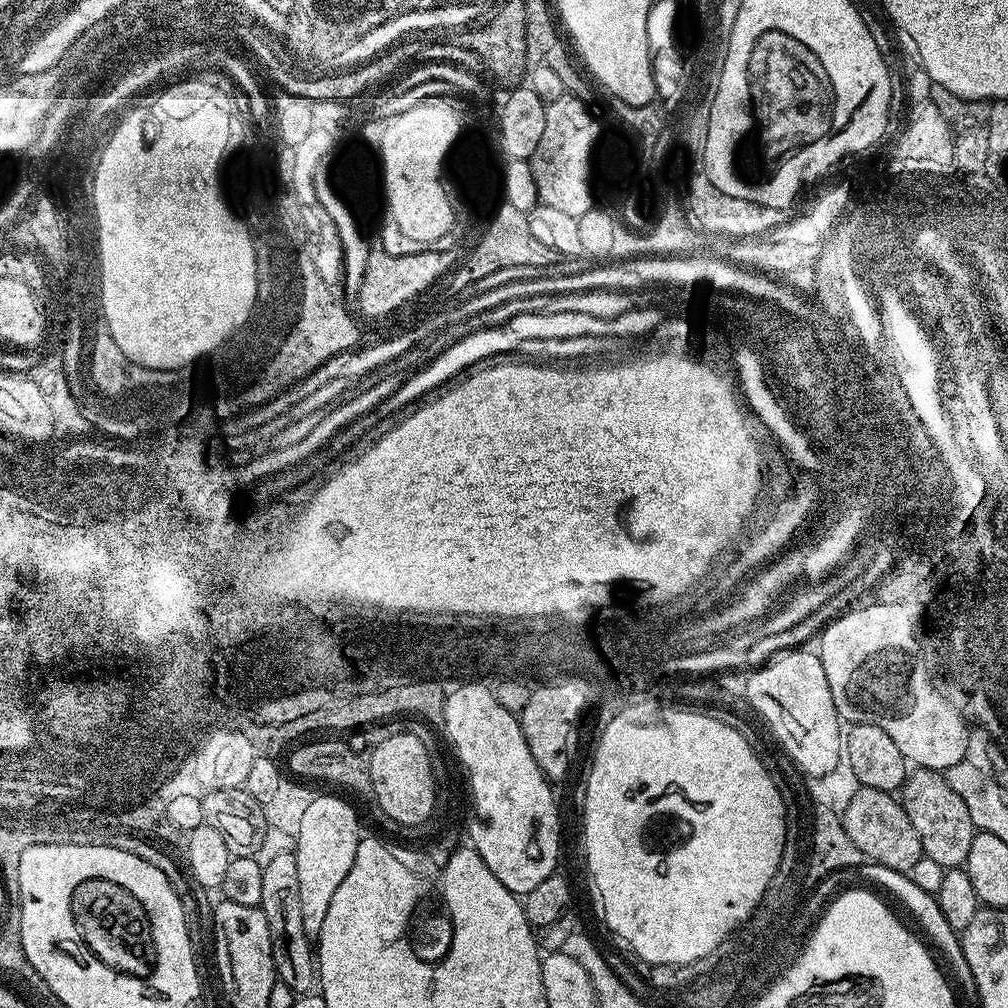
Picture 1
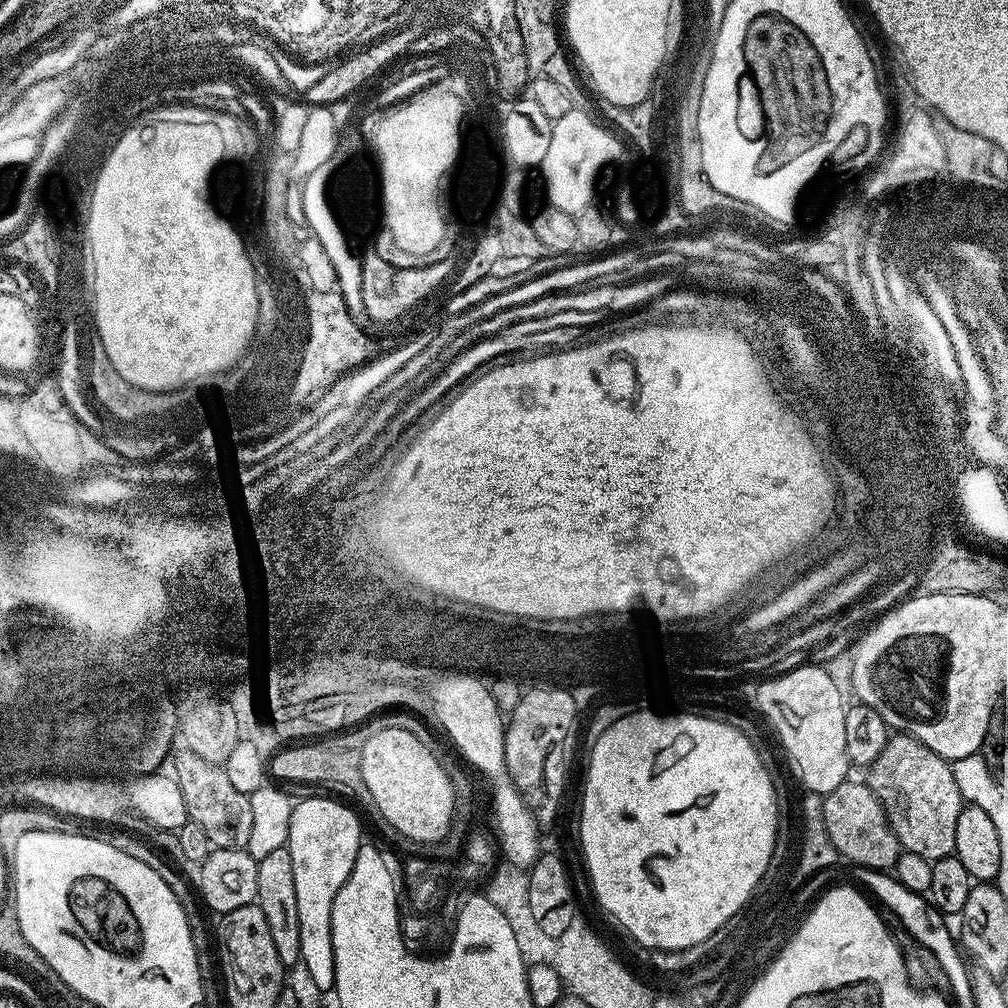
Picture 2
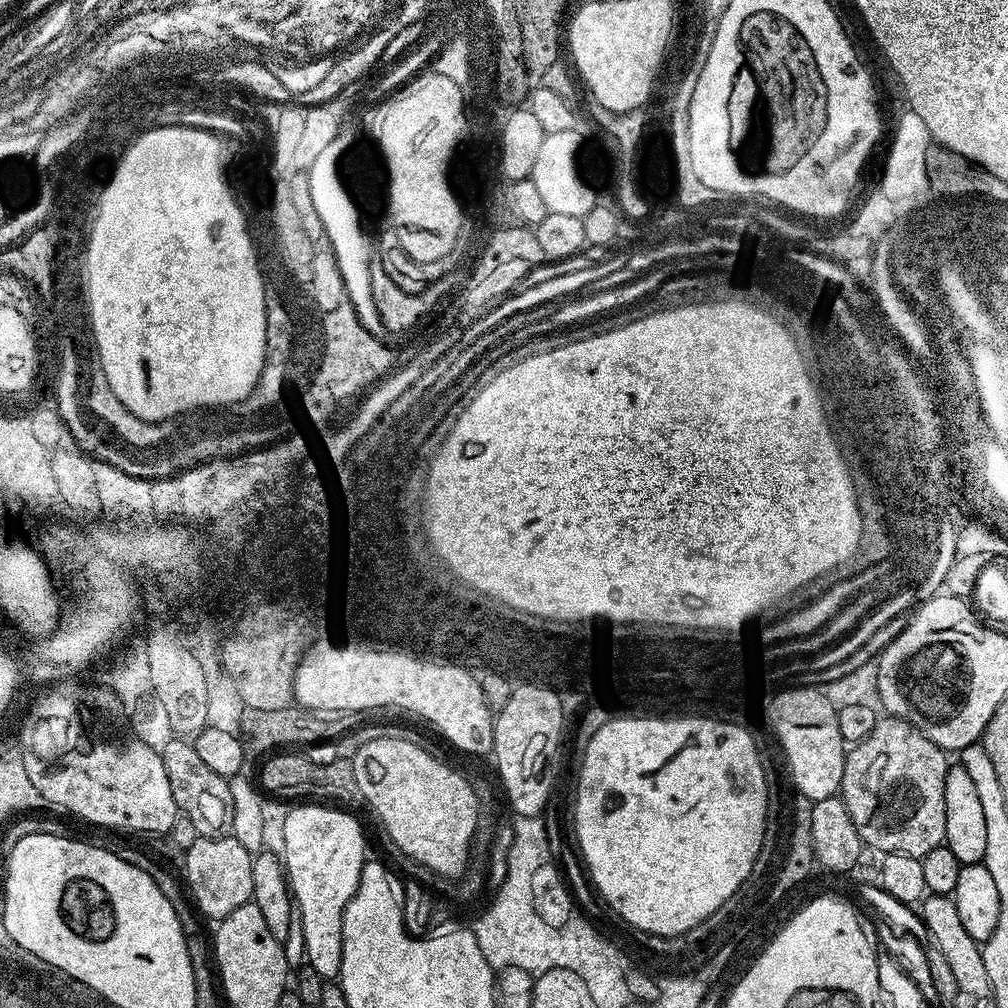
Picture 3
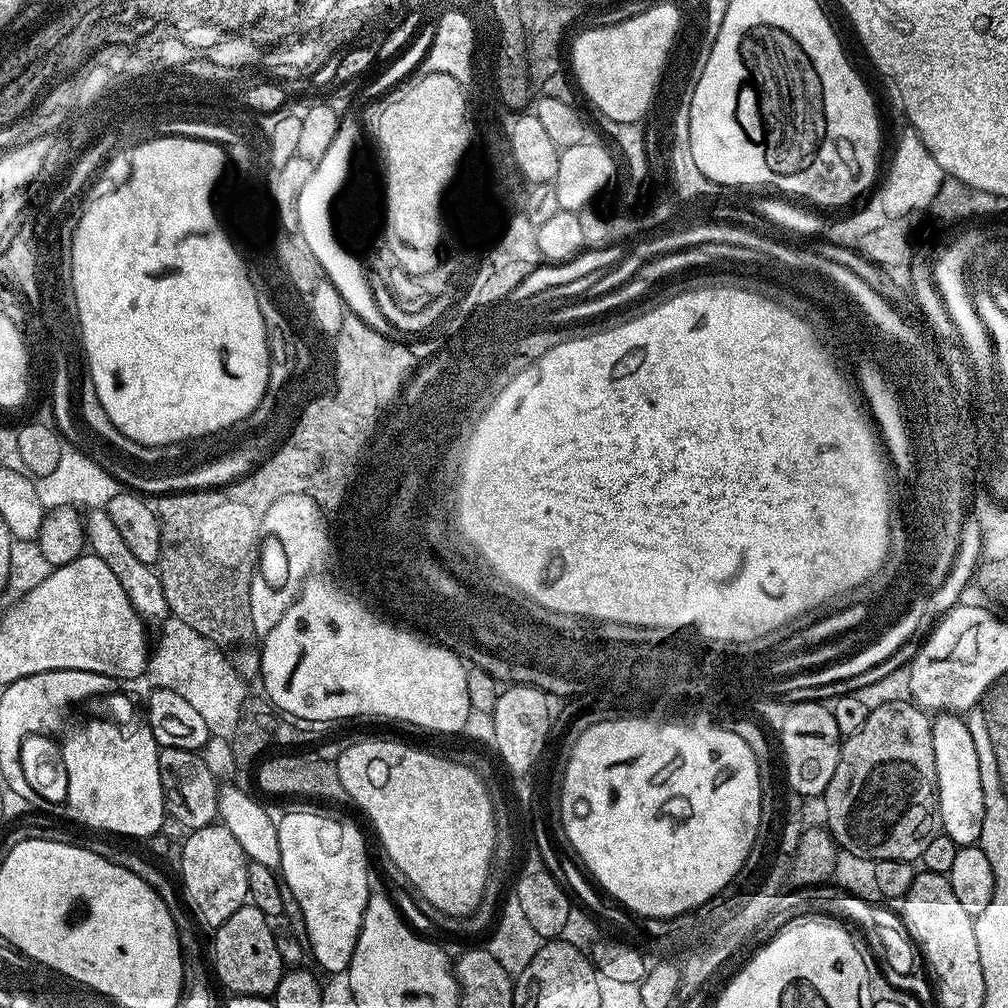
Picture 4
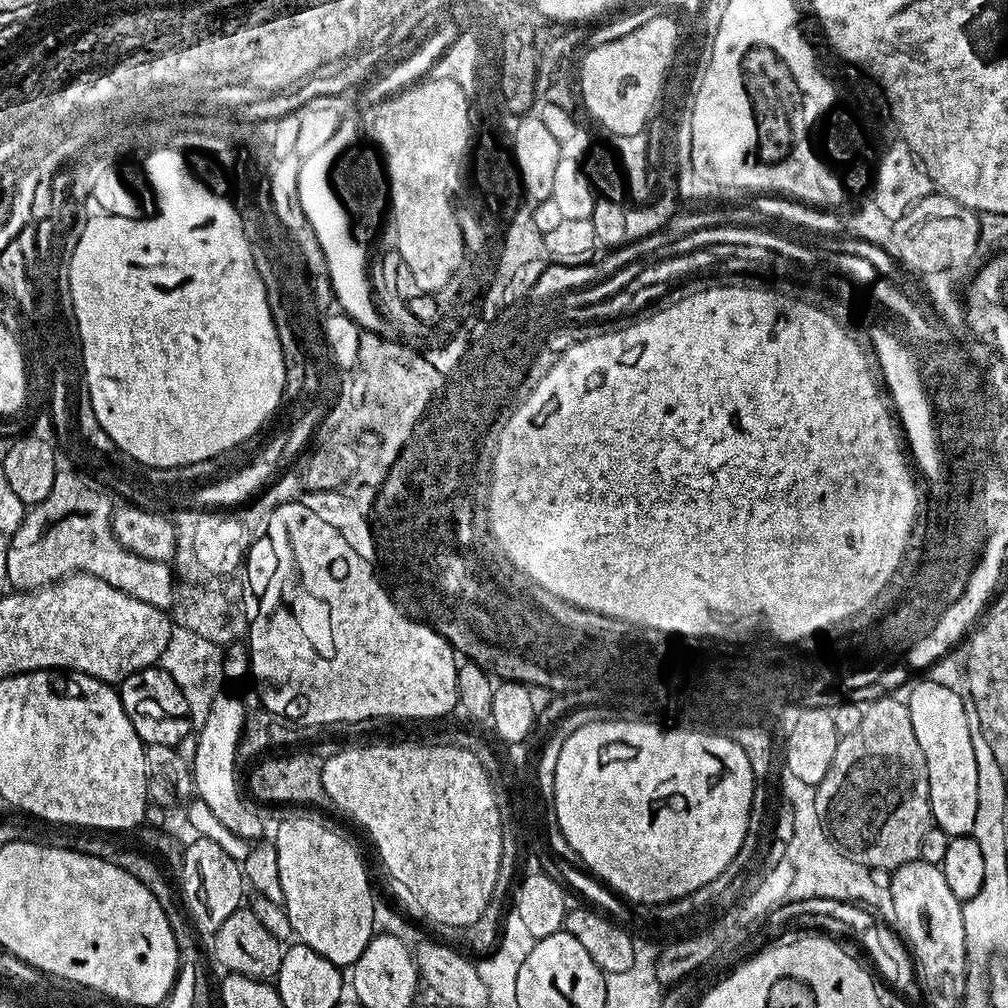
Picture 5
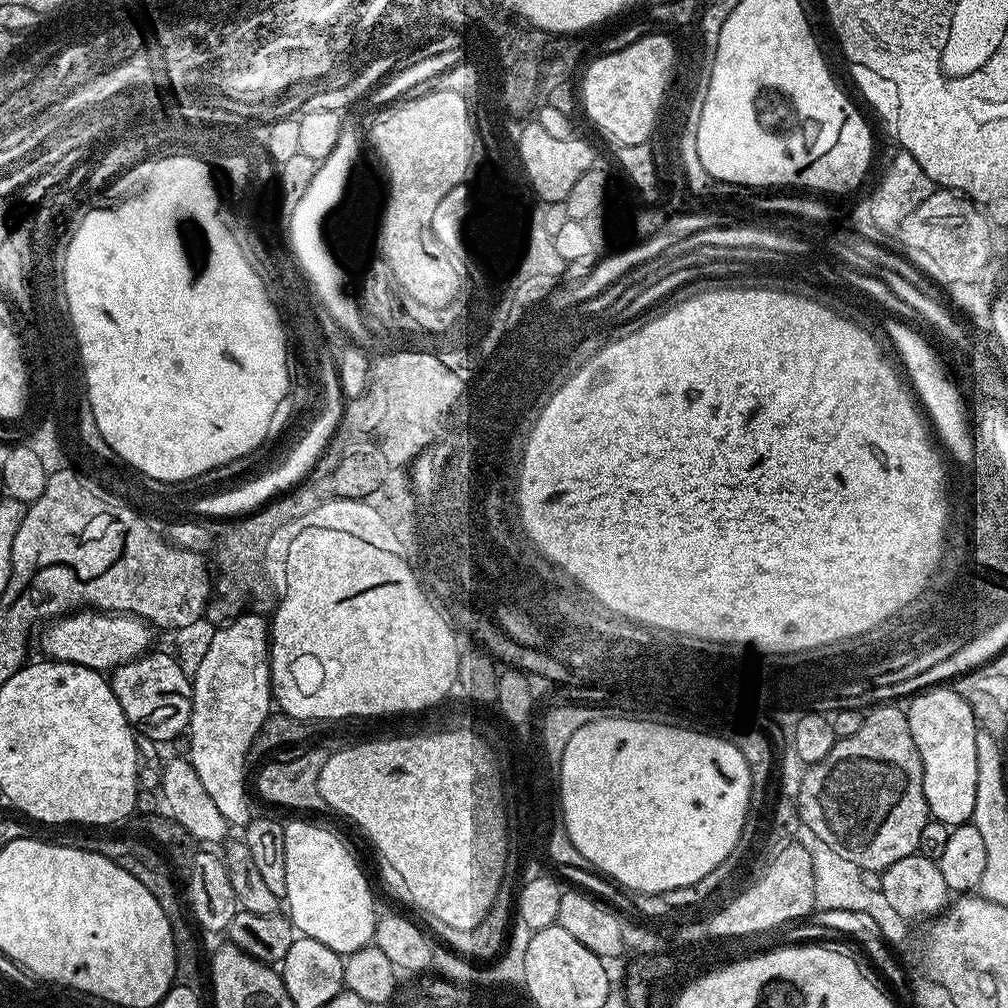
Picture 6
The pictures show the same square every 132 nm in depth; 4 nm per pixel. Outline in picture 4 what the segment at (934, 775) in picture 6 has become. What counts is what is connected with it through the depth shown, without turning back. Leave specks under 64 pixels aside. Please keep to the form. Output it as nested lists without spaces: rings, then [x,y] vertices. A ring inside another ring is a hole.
[[[940,714],[932,720],[932,737],[934,738],[934,766],[936,767],[936,797],[940,803],[940,826],[943,835],[949,836],[958,846],[972,846],[982,834],[982,814],[986,814],[986,802],[982,794],[982,778],[978,774],[978,754],[974,754],[974,738],[970,738],[970,730],[963,719],[953,718],[948,714]]]

